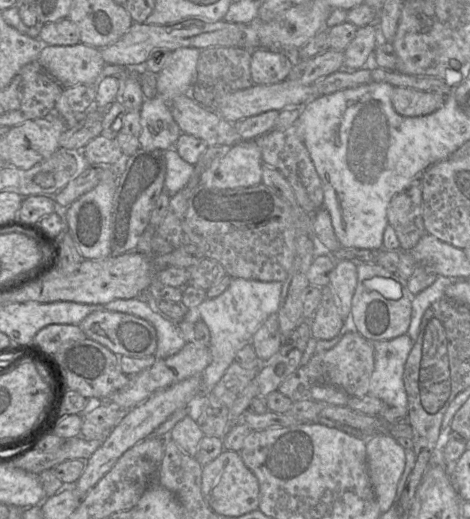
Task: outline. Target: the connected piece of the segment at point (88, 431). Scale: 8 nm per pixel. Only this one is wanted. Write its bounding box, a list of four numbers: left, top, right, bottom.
[80,402,127,441]

